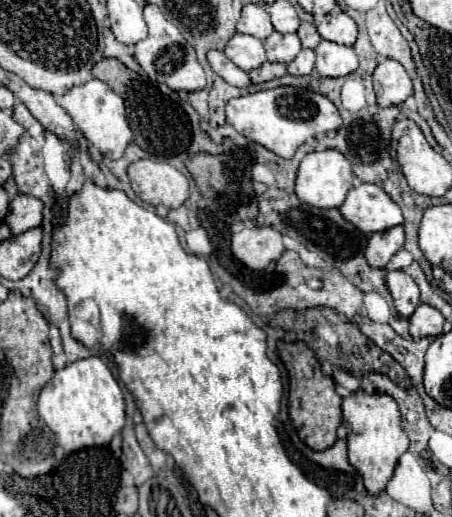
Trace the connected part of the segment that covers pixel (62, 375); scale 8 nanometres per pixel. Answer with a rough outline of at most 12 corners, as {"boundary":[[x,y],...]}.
{"boundary":[[100,355],[54,372],[38,414],[66,454],[109,444],[136,404]]}

